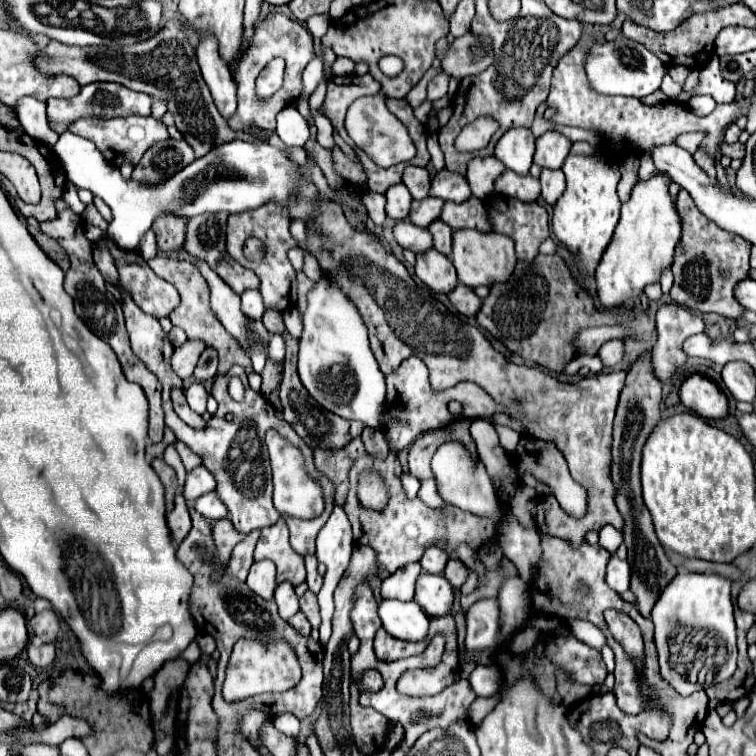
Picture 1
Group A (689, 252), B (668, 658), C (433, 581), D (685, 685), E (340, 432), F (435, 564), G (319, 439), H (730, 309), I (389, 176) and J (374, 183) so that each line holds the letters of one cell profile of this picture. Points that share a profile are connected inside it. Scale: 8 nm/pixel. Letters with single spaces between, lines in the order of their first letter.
A H
B D
C
E G
F
I J

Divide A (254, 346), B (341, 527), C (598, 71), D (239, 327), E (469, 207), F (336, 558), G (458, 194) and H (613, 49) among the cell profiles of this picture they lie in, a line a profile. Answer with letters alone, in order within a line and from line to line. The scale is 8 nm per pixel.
A D
B F
C H
E
G

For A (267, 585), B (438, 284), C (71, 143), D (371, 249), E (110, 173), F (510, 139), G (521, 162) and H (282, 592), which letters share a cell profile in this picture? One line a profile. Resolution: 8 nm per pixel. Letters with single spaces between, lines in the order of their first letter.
A
B
C E
D
F G
H

